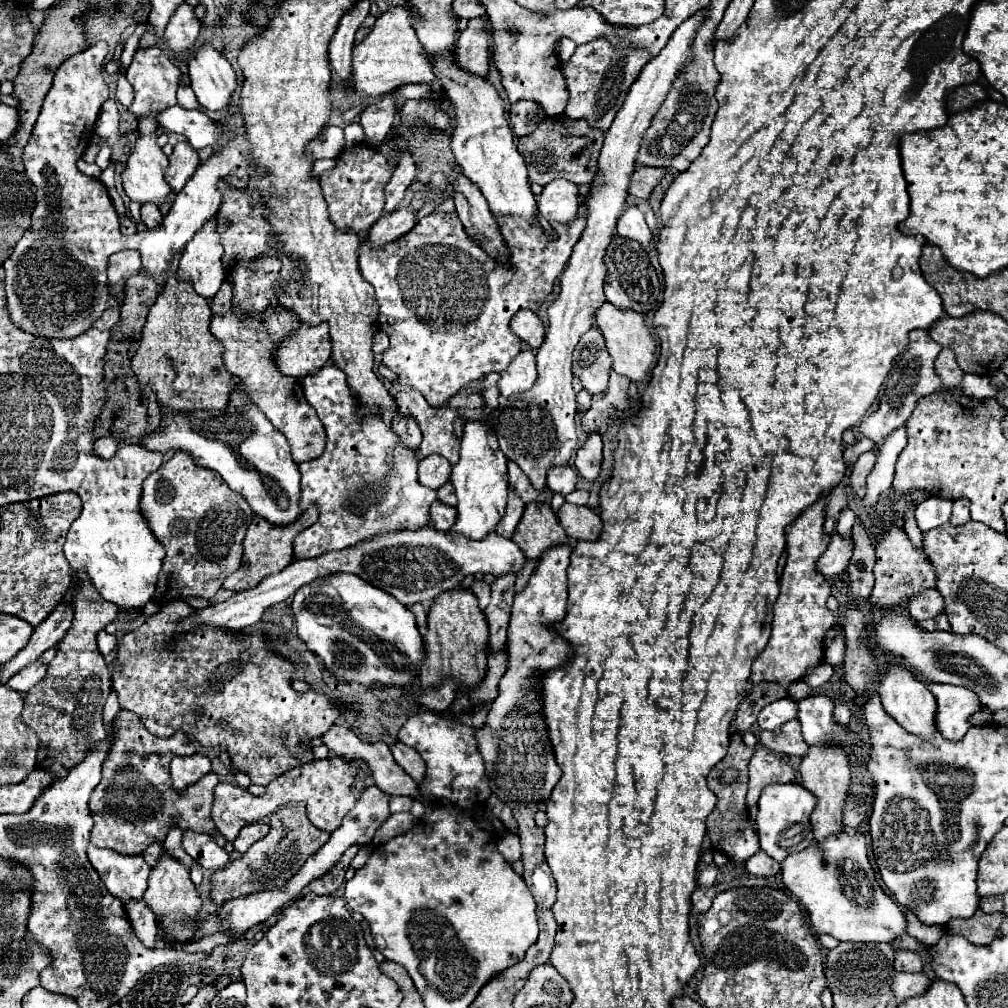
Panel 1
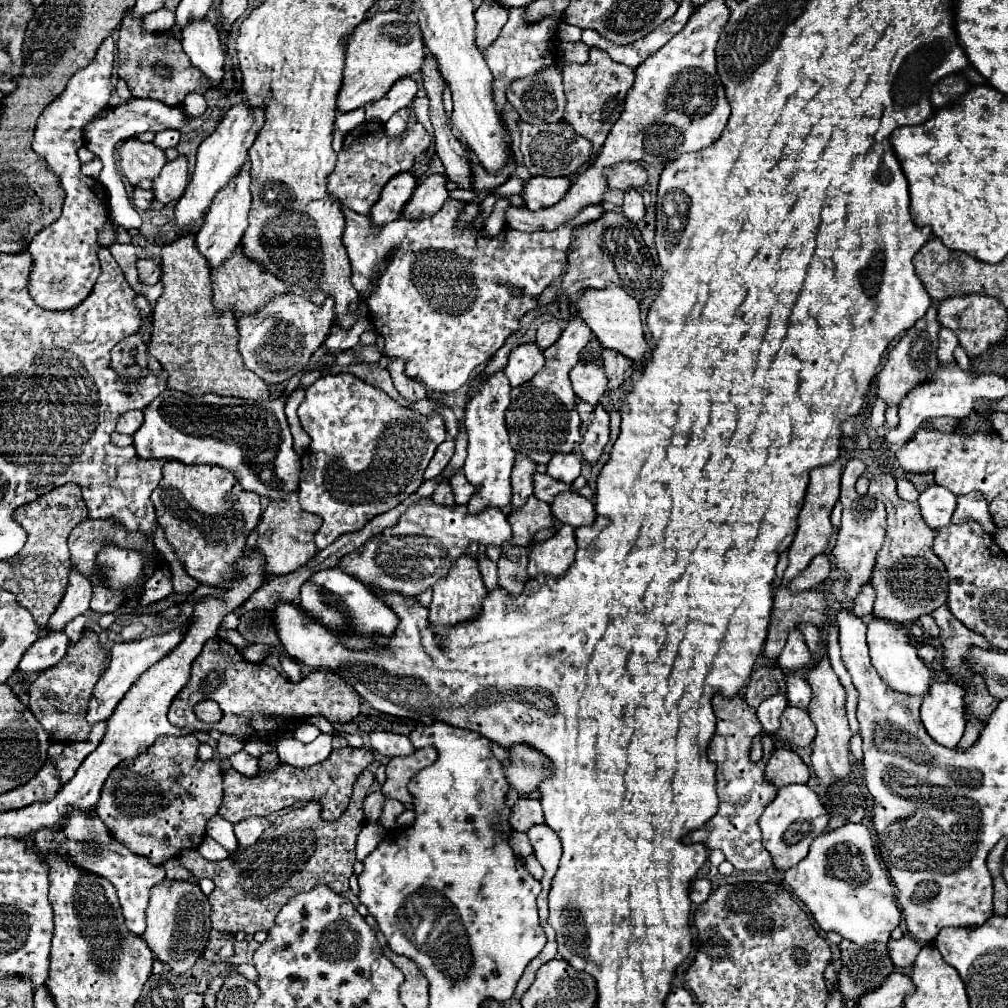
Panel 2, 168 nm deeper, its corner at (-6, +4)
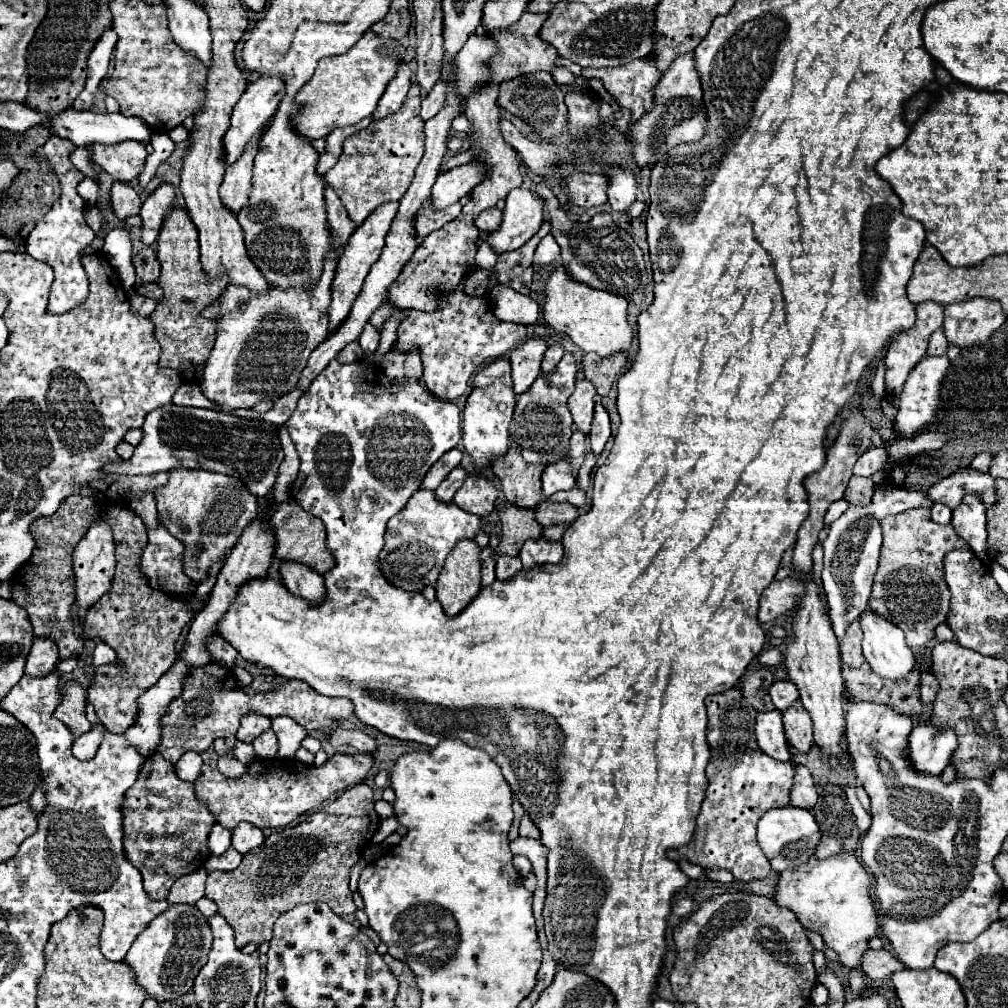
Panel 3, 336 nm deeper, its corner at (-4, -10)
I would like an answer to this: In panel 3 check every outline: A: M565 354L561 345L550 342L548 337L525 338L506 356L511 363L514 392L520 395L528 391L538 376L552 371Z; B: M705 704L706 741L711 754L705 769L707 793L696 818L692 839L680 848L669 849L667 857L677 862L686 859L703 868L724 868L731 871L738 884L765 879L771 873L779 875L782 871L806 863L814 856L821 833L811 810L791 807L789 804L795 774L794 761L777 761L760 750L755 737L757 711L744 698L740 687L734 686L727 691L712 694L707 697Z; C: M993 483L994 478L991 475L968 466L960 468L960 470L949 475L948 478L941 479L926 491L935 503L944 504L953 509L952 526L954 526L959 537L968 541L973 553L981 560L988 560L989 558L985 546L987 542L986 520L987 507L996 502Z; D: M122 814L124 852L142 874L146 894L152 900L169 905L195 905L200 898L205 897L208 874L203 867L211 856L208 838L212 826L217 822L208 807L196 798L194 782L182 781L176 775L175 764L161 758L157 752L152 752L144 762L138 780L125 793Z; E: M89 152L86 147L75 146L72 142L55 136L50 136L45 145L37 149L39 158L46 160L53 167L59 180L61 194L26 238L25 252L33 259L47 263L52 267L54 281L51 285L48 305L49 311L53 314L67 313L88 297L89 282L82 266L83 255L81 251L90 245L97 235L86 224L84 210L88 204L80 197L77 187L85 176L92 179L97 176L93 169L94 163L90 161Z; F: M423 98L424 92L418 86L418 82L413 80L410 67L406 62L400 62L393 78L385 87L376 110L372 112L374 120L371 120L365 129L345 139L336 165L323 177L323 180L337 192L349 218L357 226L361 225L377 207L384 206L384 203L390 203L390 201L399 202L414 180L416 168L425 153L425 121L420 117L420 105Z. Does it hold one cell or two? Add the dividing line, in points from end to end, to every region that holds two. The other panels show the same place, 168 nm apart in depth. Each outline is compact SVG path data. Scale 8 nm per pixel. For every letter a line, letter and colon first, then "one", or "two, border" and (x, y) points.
A: two, border (550, 342), (541, 358), (540, 370), (542, 372)
B: two, border (789, 804), (783, 807), (770, 808), (756, 824), (757, 845), (773, 872)
C: two, border (986, 508), (977, 492), (968, 492), (953, 510)
D: two, border (202, 868), (200, 867), (180, 876), (171, 885), (164, 901)
E: two, border (75, 146), (69, 155), (69, 160), (85, 175)
F: two, border (413, 80), (409, 84), (403, 103), (394, 112), (374, 120)

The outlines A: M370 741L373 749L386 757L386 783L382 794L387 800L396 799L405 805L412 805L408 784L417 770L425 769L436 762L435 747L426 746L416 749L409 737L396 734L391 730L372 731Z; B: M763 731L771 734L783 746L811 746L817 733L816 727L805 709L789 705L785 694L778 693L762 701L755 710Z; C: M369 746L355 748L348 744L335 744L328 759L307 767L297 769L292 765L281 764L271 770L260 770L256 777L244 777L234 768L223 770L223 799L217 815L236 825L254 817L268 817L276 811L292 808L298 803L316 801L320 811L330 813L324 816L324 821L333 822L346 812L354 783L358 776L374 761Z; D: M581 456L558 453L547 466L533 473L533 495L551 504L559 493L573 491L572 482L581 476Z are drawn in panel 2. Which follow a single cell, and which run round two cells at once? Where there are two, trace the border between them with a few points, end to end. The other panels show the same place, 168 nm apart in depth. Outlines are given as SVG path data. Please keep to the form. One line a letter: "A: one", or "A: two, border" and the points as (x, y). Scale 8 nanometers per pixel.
A: two, border (416, 750), (405, 756), (394, 756), (387, 759)
B: two, border (789, 706), (778, 718), (777, 730), (772, 735)
C: one
D: two, border (542, 470), (553, 478), (570, 484)

